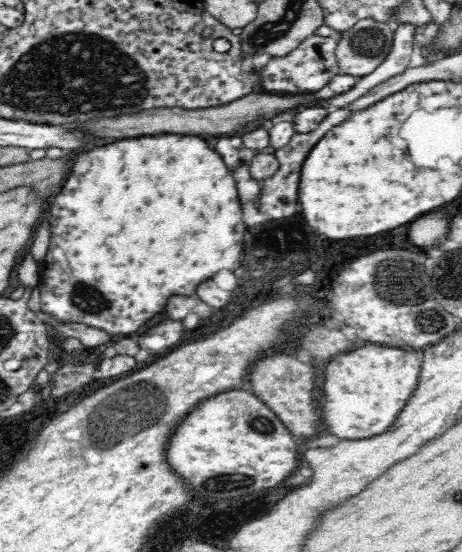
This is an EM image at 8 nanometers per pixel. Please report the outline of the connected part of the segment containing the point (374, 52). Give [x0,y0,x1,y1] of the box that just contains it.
[335,18,394,78]

